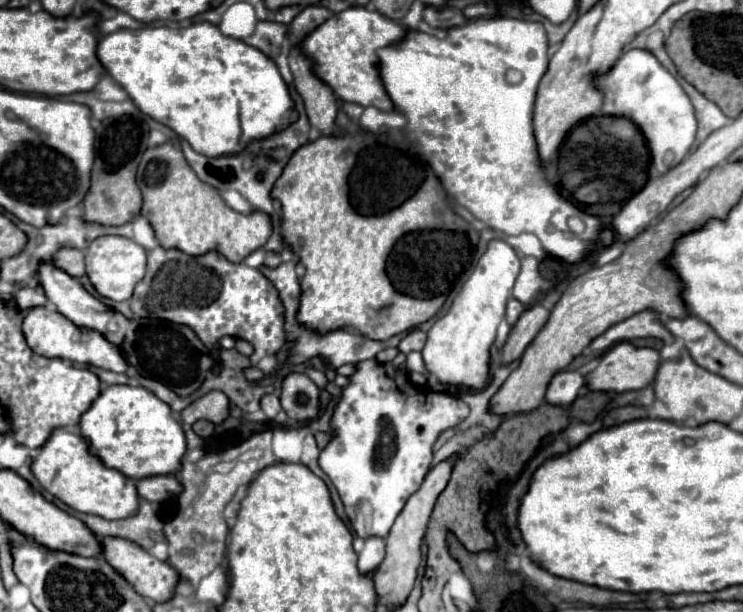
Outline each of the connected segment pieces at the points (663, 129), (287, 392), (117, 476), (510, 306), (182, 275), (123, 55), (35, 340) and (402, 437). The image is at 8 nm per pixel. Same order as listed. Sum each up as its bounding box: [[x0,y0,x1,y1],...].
[[593,48,697,174],[281,374,319,422],[31,428,139,520],[507,298,525,324],[131,246,285,364],[97,22,297,156],[23,306,129,372],[319,360,469,538]]

